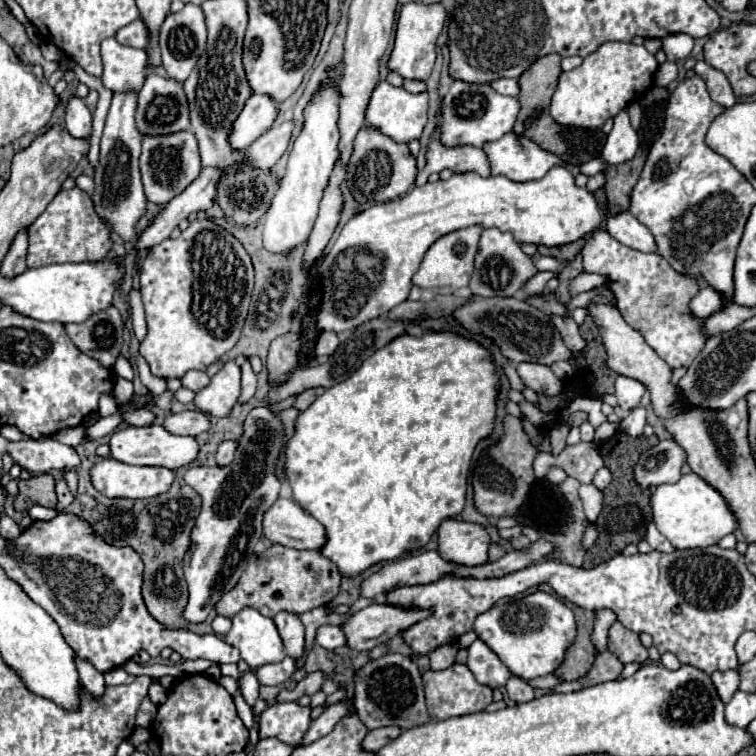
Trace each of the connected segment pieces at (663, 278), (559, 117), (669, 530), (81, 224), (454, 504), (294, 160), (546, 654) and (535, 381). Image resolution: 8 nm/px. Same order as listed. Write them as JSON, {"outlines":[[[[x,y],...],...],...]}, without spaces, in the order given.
{"outlines":[[[[601,228],[595,230],[587,238],[587,242],[581,250],[581,256],[583,256],[583,272],[601,274],[601,276],[607,278],[607,286],[615,296],[615,306],[621,312],[623,320],[631,328],[641,332],[645,342],[651,348],[655,348],[655,352],[669,364],[669,368],[675,370],[675,368],[681,368],[681,366],[689,366],[695,360],[695,356],[701,352],[701,348],[705,346],[705,340],[707,340],[707,334],[703,330],[705,318],[697,318],[689,308],[689,302],[699,294],[699,282],[695,278],[689,278],[685,274],[675,272],[669,266],[669,262],[655,252],[639,252],[639,250],[633,250],[629,246],[619,244],[615,238],[611,238]]],[[[627,42],[603,44],[597,52],[589,54],[579,68],[561,74],[551,100],[551,116],[563,126],[599,128],[607,118],[625,110],[633,98],[641,96],[653,84],[655,72],[657,60],[643,46]]],[[[693,472],[681,476],[675,484],[657,486],[649,506],[653,512],[653,524],[675,548],[705,548],[737,530],[737,520],[733,520],[733,512],[729,512],[723,496]]],[[[61,190],[45,208],[45,212],[29,226],[29,252],[27,252],[27,266],[39,268],[47,264],[65,264],[65,262],[85,262],[85,260],[103,260],[105,254],[111,250],[109,226],[105,226],[95,208],[91,198],[79,190]]],[[[451,332],[443,334],[425,334],[421,338],[415,336],[399,336],[393,340],[393,344],[387,344],[381,348],[381,352],[375,352],[371,358],[367,358],[353,376],[347,380],[335,384],[333,388],[325,390],[305,412],[297,416],[295,422],[295,434],[285,444],[285,478],[293,490],[293,500],[307,510],[313,518],[317,518],[325,526],[327,542],[321,546],[321,554],[329,558],[341,576],[353,578],[365,572],[369,566],[379,562],[391,562],[401,558],[407,552],[413,552],[417,548],[423,548],[431,536],[437,532],[439,524],[447,518],[455,518],[461,514],[465,506],[465,490],[472,468],[473,448],[477,442],[493,432],[493,420],[495,420],[495,398],[497,398],[499,378],[495,376],[495,366],[491,360],[491,354],[479,346],[475,340],[463,340]]],[[[325,78],[319,90],[305,106],[305,124],[299,132],[287,160],[287,170],[279,182],[277,194],[271,198],[269,210],[263,218],[263,244],[269,252],[289,252],[305,242],[317,218],[323,190],[327,188],[333,166],[339,158],[339,88],[333,78]]],[[[535,592],[521,600],[497,604],[491,610],[479,614],[473,624],[477,638],[499,656],[511,674],[523,680],[551,674],[557,664],[561,664],[561,656],[565,656],[565,648],[569,648],[575,628],[577,624],[573,612],[559,598],[547,592]]],[[[521,362],[517,364],[517,374],[521,376],[525,386],[529,386],[535,392],[543,392],[547,396],[555,396],[563,388],[561,380],[551,372],[549,366],[543,366],[543,364]]]]}

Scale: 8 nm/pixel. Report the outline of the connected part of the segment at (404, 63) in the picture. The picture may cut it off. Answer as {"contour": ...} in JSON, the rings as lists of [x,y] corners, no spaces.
{"contour":[[[403,4],[399,10],[397,32],[395,32],[395,46],[387,60],[387,70],[397,72],[401,78],[407,80],[427,80],[433,64],[435,64],[435,46],[437,38],[445,26],[447,14],[443,4]]]}

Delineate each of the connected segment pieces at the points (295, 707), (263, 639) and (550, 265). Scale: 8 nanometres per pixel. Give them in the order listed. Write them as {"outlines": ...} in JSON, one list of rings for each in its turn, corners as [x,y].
{"outlines":[[[[283,702],[283,704],[273,704],[273,706],[269,706],[269,708],[259,716],[260,739],[275,737],[277,740],[285,742],[285,744],[297,744],[297,742],[303,738],[303,734],[307,732],[309,724],[311,724],[309,714],[311,714],[311,708],[309,708],[309,706],[303,708],[303,706],[299,706],[297,702]]],[[[245,608],[233,618],[233,628],[225,640],[239,650],[249,668],[281,662],[283,658],[281,636],[275,622],[253,608]]],[[[541,256],[535,260],[535,266],[539,272],[555,272],[559,268],[559,262],[551,256]]]]}

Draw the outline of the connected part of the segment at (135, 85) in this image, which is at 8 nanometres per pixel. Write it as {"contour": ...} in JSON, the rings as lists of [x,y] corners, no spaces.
{"contour":[[[115,38],[101,42],[103,58],[103,84],[113,92],[125,92],[125,88],[139,90],[145,82],[145,50],[125,48]]]}

